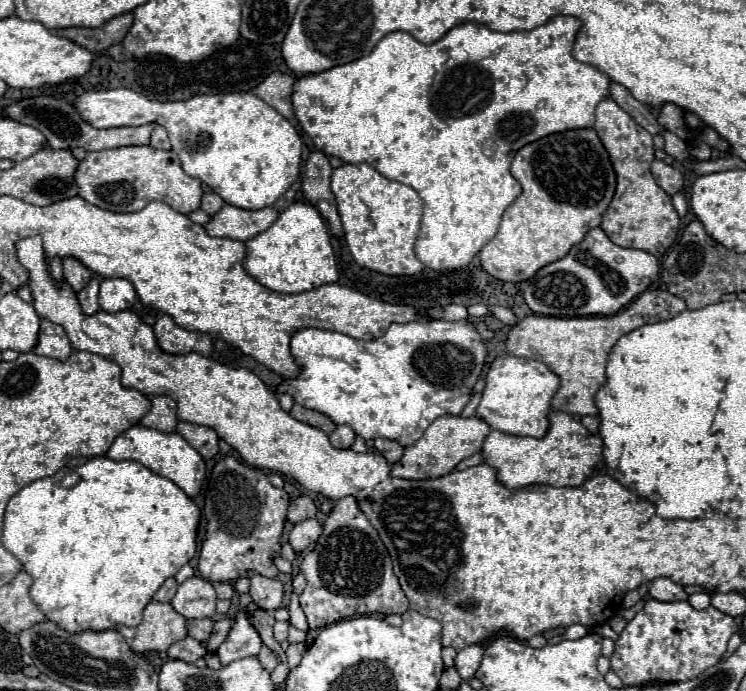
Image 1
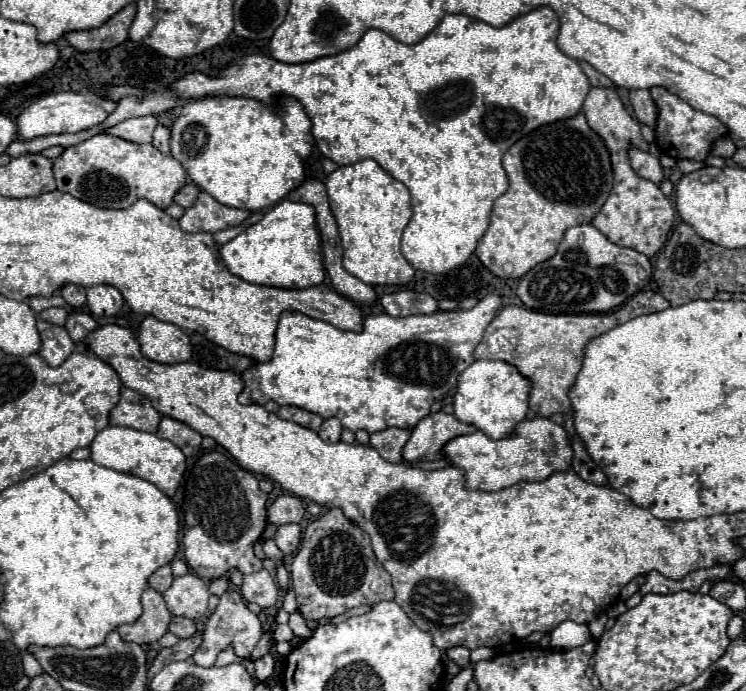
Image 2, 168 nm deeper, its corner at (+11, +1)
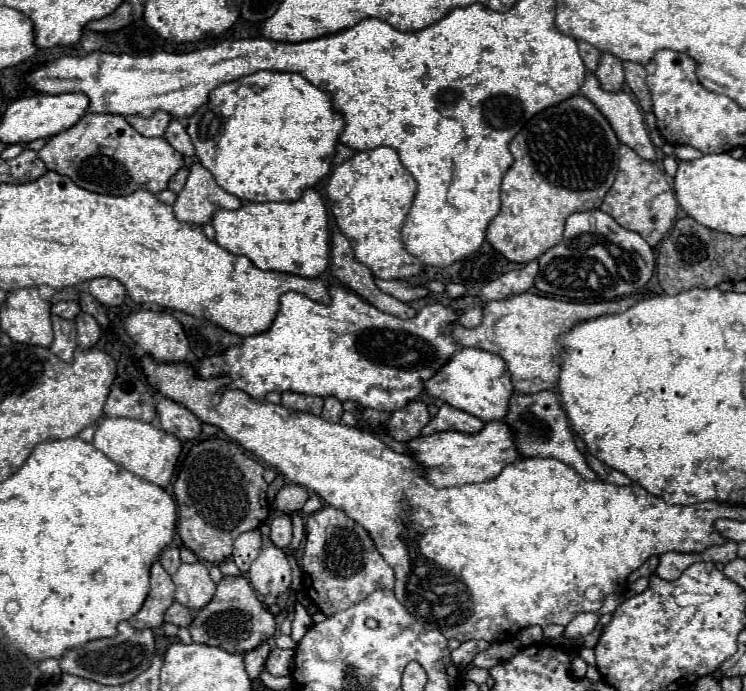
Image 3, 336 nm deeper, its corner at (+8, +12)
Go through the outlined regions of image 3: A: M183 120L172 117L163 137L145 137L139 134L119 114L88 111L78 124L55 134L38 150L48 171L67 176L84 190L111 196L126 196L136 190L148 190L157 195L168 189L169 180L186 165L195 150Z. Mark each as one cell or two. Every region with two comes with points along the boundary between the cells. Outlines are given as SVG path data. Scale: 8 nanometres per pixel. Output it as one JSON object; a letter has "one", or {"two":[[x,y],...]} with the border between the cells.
{"A":{"two":[[162,137],[174,147],[186,158]]}}

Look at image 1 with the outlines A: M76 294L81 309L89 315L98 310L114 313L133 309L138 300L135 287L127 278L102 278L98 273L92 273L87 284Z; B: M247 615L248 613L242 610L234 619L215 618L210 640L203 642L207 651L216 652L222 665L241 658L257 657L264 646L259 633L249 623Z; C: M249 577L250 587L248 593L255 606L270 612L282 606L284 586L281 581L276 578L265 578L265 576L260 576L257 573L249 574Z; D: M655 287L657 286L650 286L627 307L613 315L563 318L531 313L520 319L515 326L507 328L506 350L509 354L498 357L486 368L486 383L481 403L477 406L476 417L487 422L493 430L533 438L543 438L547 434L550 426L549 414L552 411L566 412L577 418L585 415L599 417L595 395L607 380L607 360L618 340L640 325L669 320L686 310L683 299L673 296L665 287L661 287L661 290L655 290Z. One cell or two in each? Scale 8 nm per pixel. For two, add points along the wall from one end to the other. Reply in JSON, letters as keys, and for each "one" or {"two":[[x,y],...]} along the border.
{"A":{"two":[[102,278],[98,289],[100,309]]},"B":{"two":[[233,619],[230,630],[216,648],[216,651]]},"C":"one","D":{"two":[[509,354],[538,359],[558,377],[560,385],[550,400],[550,408],[552,410]]}}

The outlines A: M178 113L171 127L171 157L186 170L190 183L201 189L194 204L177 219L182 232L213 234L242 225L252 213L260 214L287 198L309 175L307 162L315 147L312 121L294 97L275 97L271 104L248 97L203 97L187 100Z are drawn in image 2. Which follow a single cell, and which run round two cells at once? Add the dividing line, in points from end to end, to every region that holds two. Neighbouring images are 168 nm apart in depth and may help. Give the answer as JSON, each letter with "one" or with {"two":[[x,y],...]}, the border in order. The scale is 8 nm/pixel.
{"A":{"two":[[200,190],[205,190],[222,204],[243,208],[251,213]]}}

